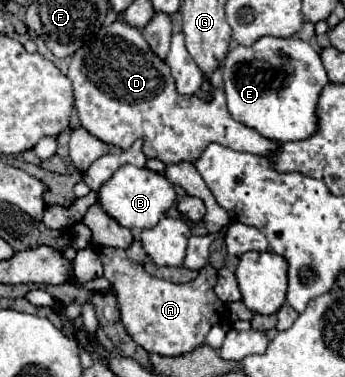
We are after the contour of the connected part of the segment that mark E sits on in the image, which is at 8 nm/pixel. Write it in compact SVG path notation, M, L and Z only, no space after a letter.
M261 37L251 47L235 45L229 49L225 63L223 63L223 81L225 81L225 95L229 113L245 123L247 127L255 127L267 139L277 143L289 141L303 141L317 133L317 103L323 87L329 83L327 71L323 69L319 53L299 37L277 39L277 37Z

